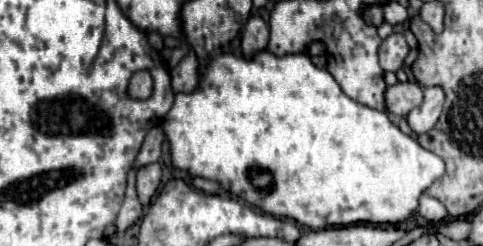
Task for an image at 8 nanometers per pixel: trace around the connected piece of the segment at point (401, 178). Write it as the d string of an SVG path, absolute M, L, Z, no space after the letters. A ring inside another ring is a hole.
M260 51L254 55L252 61L246 61L244 57L236 57L230 53L218 55L218 59L210 59L204 65L202 81L194 93L176 93L174 105L163 119L166 120L162 121L162 129L170 141L172 163L178 169L188 171L190 175L218 181L224 191L260 207L264 213L274 217L290 217L302 225L308 225L310 229L324 229L330 225L354 225L354 223L374 223L374 225L402 223L418 209L420 195L440 177L440 163L444 163L440 157L426 151L416 139L402 133L386 111L372 109L344 95L344 91L334 81L334 77L326 69L318 69L304 53L278 57L272 55L270 51Z

